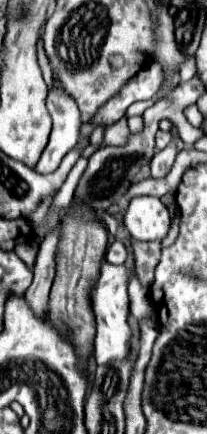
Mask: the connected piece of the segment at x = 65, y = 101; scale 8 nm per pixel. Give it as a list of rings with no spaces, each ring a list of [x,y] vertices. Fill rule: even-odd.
[[[54,76],[54,86],[48,92],[46,108],[52,116],[52,134],[50,142],[42,152],[40,162],[36,164],[36,172],[48,174],[60,166],[60,160],[78,144],[80,138],[80,110],[72,96],[64,94],[58,78]]]

